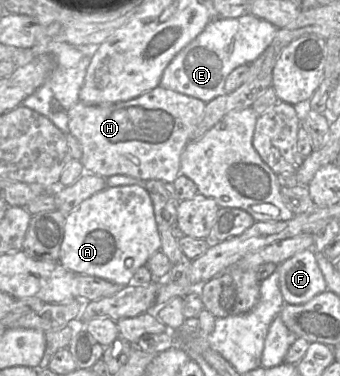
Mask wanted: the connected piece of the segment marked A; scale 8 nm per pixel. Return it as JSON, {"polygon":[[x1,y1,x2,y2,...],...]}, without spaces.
{"polygon":[[139,185,106,187,66,215,59,262,75,274,100,277,124,287,130,283,136,270,145,266,160,248,161,236,147,190]]}

